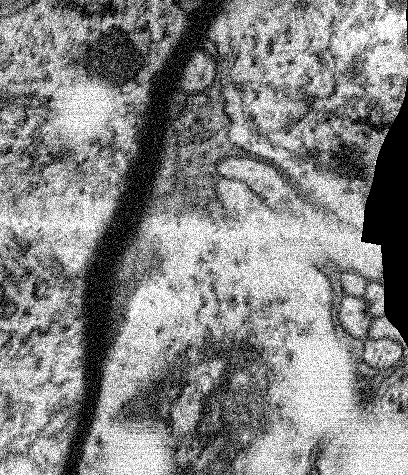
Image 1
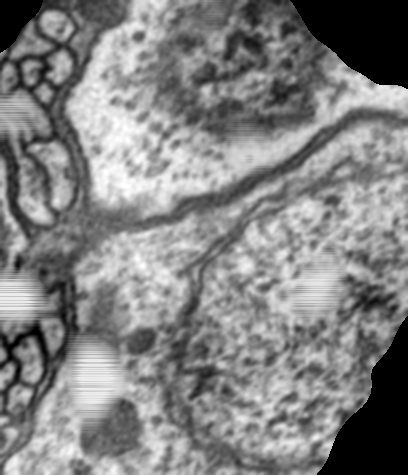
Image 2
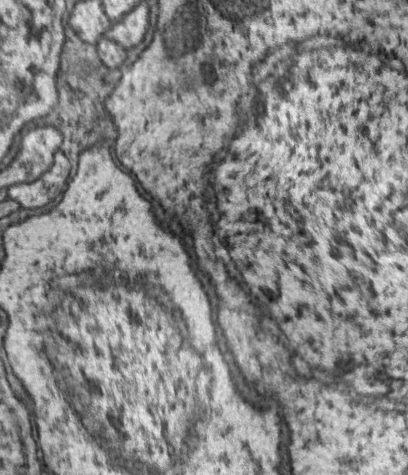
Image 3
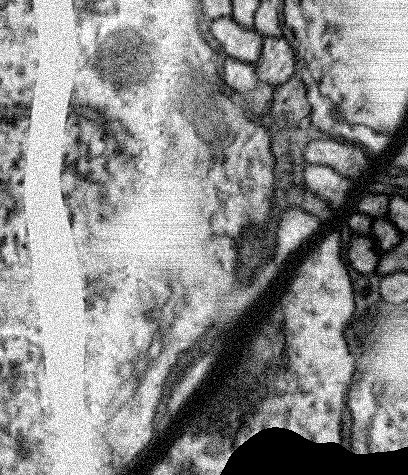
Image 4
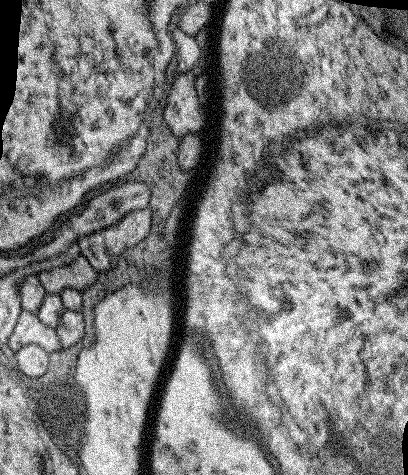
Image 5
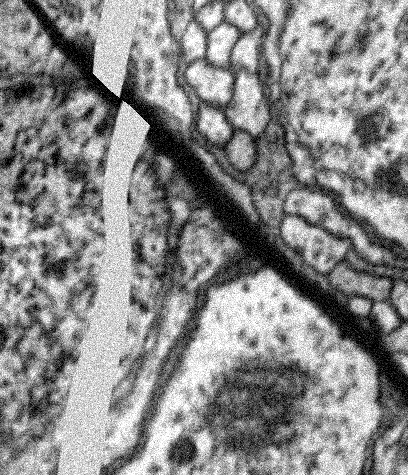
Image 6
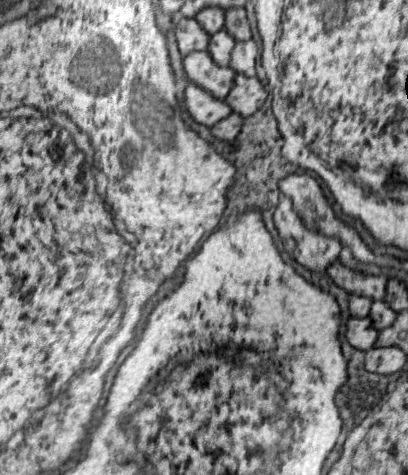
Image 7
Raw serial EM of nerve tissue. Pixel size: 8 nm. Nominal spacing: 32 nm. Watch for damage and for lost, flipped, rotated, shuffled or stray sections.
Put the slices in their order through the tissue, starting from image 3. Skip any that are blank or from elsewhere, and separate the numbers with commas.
3, 7, 2, 1, 4, 6, 5

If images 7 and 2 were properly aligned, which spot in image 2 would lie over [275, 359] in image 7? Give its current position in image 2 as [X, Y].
[144, 87]

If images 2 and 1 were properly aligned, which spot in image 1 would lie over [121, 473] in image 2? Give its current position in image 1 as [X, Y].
[74, 33]

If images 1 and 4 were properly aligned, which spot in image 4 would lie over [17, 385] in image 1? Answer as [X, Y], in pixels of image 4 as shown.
[24, 421]

